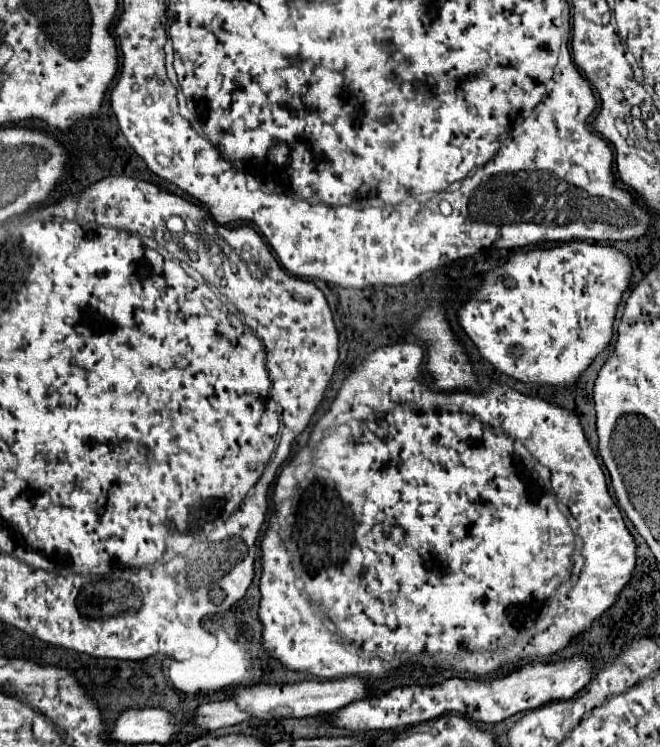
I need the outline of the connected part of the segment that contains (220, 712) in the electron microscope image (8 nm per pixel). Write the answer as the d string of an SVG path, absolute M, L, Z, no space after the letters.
M218 700L218 702L200 704L194 710L192 722L198 728L204 728L204 730L218 730L222 726L238 724L238 722L242 722L246 718L248 718L248 714L238 710L238 706L232 700Z

